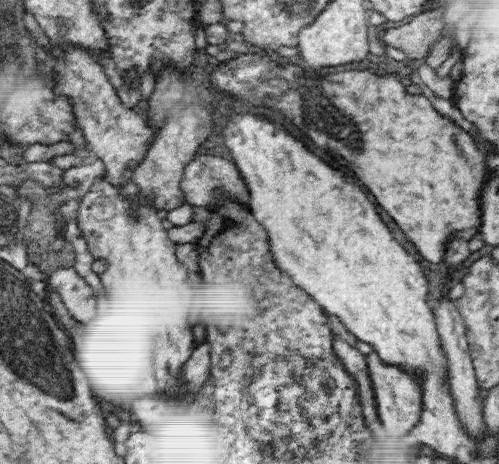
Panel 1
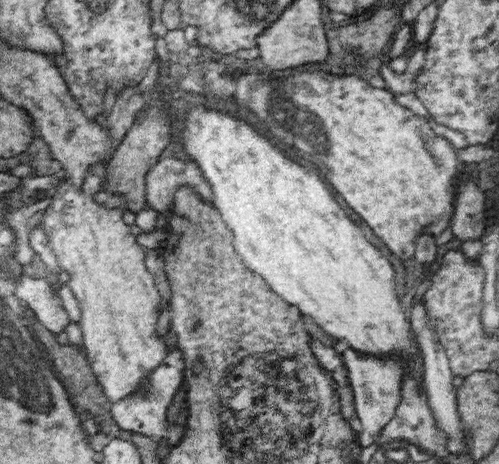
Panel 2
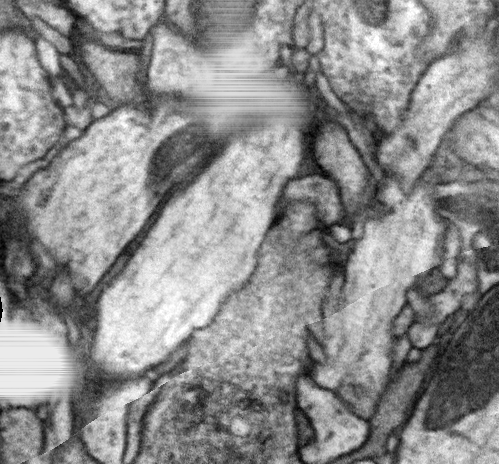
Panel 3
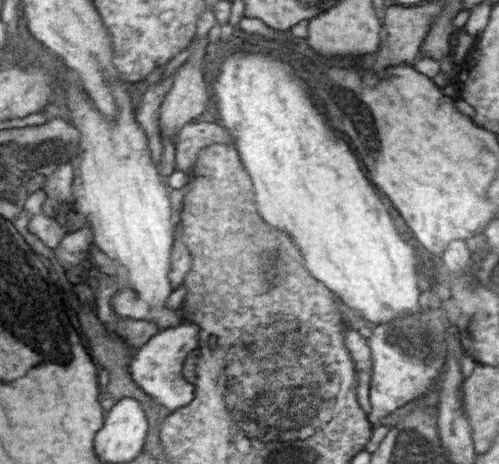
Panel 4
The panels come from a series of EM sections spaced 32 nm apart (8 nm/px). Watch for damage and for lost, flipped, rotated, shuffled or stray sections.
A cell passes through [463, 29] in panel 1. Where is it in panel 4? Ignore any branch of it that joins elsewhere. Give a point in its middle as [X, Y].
[478, 20]

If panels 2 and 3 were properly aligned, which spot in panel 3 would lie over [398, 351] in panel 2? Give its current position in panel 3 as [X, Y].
[97, 382]

